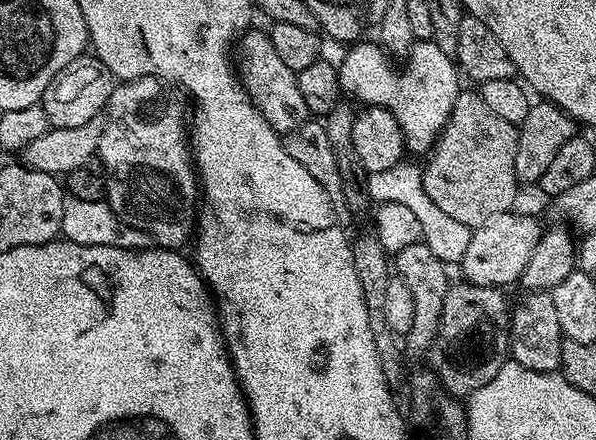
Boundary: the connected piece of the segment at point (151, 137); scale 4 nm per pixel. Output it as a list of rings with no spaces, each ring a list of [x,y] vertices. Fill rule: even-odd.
[[[149,74],[138,80],[125,80],[113,87],[108,106],[102,113],[98,159],[104,168],[106,202],[121,225],[146,230],[159,247],[183,249],[198,223],[198,197],[201,195],[192,159],[190,136],[186,131],[186,112],[176,100],[160,104],[161,81]]]

